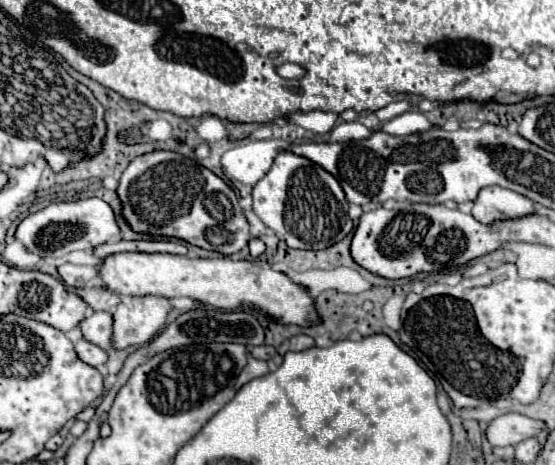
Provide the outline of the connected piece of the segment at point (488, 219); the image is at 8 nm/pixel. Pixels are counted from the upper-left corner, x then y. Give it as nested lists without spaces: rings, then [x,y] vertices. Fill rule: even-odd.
[[[482,187],[478,197],[472,201],[472,217],[480,223],[492,223],[498,219],[514,219],[534,213],[534,205],[520,193],[504,187]]]

